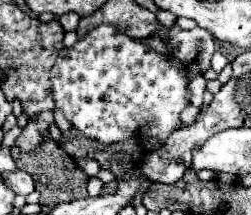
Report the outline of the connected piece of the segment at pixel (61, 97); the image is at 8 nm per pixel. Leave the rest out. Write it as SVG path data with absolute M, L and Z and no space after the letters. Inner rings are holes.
M99 24L71 48L63 48L57 56L55 66L51 68L51 86L55 110L63 110L65 118L73 128L83 132L87 138L93 138L103 144L115 144L125 140L137 140L143 146L147 140L157 138L159 144L165 144L169 134L181 126L181 112L189 106L187 78L177 66L173 66L165 56L157 54L143 42L123 34L111 24Z

